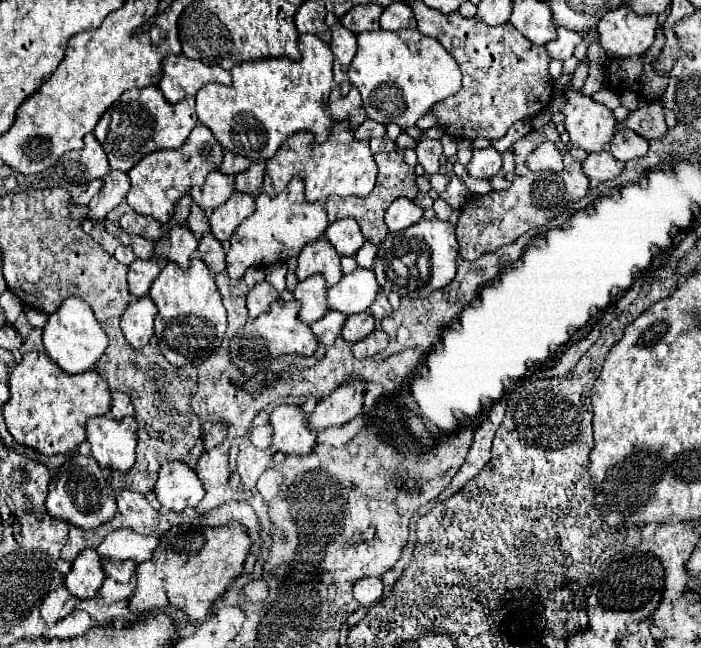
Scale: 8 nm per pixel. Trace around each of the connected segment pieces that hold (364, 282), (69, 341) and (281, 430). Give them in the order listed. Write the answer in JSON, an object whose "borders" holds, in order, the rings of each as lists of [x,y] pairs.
{"borders":[[[[357,268],[345,274],[337,286],[327,290],[327,306],[329,310],[343,312],[345,316],[359,314],[371,306],[379,290],[373,270]]],[[[69,296],[61,302],[59,310],[49,316],[47,326],[43,328],[43,344],[47,354],[61,366],[61,370],[73,376],[85,370],[95,370],[95,364],[107,350],[107,334],[93,316],[89,304],[77,296]]],[[[277,406],[269,418],[273,426],[271,448],[283,454],[311,454],[317,432],[307,428],[307,414],[301,406]]]]}

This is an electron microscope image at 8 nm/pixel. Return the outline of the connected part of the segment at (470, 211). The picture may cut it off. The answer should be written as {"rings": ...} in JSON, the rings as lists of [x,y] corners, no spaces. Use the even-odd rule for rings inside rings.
{"rings":[[[549,122],[539,130],[529,132],[513,146],[515,154],[515,180],[511,188],[489,192],[485,196],[471,196],[461,210],[459,224],[457,224],[457,240],[459,240],[459,256],[463,260],[477,260],[485,252],[493,252],[505,244],[515,242],[523,232],[529,228],[543,226],[551,218],[559,216],[569,204],[579,202],[589,190],[589,178],[581,170],[581,162],[569,154],[569,148],[559,140],[555,124]],[[543,142],[555,142],[565,158],[563,172],[531,172],[527,168],[527,156]]]}

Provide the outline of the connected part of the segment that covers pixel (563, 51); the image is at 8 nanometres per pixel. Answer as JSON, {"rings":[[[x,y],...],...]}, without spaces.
{"rings":[[[559,28],[557,30],[557,40],[553,42],[547,42],[547,52],[551,54],[551,58],[559,58],[559,60],[567,60],[573,56],[575,48],[581,44],[583,36],[575,30],[569,30],[569,28]]]}

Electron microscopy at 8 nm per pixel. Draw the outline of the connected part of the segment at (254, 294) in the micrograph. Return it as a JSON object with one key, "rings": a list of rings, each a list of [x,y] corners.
{"rings":[[[259,282],[255,284],[249,292],[247,292],[247,310],[249,310],[249,318],[257,318],[259,314],[267,312],[269,304],[273,300],[277,300],[279,294],[277,290],[269,284],[269,282]]]}

